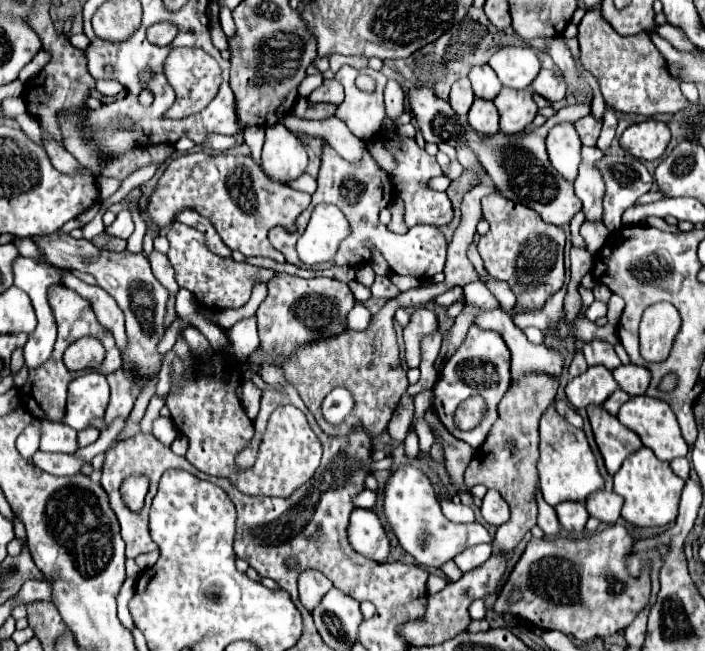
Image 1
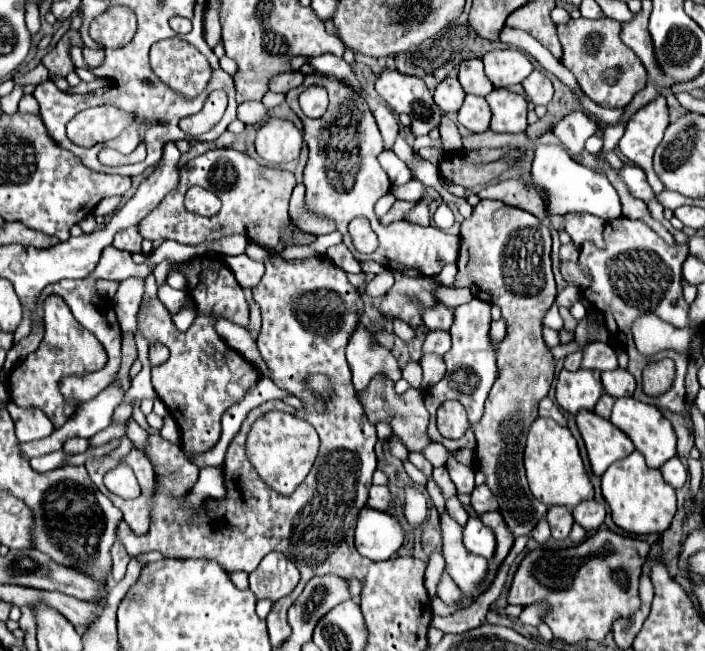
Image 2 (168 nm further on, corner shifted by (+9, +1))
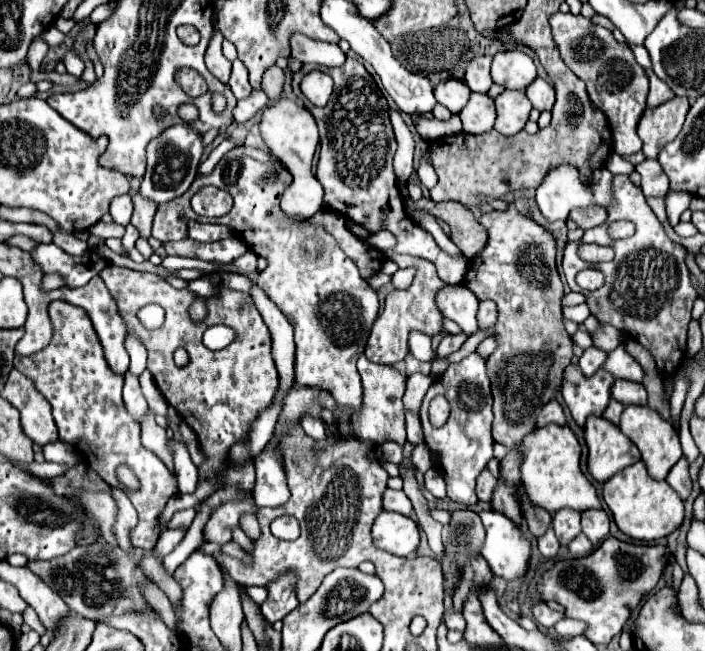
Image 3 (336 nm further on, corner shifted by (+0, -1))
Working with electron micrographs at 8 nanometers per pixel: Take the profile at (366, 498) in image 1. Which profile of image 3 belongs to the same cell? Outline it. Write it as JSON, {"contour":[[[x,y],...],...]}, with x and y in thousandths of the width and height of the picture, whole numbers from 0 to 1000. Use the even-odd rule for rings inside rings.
{"contour":[[[548,753],[545,756],[545,783],[565,786],[570,793],[584,793],[587,790],[584,774],[570,753]]]}

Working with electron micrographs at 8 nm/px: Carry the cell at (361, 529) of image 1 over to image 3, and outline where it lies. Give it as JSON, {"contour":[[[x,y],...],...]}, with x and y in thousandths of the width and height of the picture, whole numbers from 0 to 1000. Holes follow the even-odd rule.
{"contour":[[[539,786],[528,808],[530,836],[553,851],[584,854],[596,836],[596,811],[584,796],[559,786]]]}

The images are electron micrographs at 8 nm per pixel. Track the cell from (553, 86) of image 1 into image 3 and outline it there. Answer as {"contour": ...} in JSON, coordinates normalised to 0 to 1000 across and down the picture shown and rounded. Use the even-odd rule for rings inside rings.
{"contour":[[[760,120],[760,123],[746,135],[746,147],[749,147],[749,154],[755,157],[755,163],[757,163],[763,172],[783,169],[783,163],[786,163],[786,135],[783,135],[783,129],[777,129],[777,126],[769,123],[769,120]]]}

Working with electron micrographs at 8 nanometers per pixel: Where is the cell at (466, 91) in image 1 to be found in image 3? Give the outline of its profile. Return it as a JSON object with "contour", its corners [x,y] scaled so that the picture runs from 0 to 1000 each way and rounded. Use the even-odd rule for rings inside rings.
{"contour":[[[638,120],[633,126],[624,126],[618,135],[616,135],[616,147],[618,154],[633,163],[638,172],[650,175],[661,157],[664,157],[664,147],[667,147],[667,135],[655,126],[655,123],[647,123],[647,120]]]}

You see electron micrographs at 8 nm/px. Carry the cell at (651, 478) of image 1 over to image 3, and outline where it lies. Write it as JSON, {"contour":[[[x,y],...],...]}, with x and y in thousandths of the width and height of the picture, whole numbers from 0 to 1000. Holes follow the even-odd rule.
{"contour":[[[902,710],[868,731],[857,743],[857,768],[868,783],[871,802],[879,811],[879,817],[899,829],[925,833],[942,826],[953,820],[970,799],[970,774],[962,765],[962,759],[950,753],[948,740],[933,740],[925,731],[919,731],[913,710]]]}

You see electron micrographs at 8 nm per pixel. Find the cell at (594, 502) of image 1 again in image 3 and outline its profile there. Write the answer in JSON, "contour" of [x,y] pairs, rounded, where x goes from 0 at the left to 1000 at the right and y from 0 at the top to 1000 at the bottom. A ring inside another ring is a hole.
{"contour":[[[831,783],[826,786],[826,817],[843,839],[848,839],[862,823],[862,790],[857,783]]]}

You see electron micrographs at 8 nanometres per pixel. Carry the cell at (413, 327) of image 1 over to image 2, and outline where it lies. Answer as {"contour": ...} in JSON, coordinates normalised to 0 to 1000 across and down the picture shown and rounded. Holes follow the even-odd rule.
{"contour":[[[580,553],[574,562],[572,562],[572,581],[586,593],[586,596],[594,596],[597,593],[597,562],[589,559],[586,553]]]}

